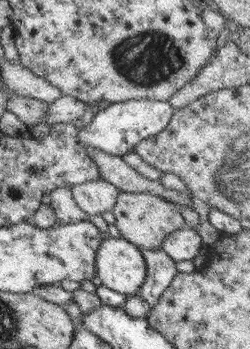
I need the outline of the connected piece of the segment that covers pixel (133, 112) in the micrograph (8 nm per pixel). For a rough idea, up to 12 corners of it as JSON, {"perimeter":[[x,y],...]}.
{"perimeter":[[139,99],[95,110],[77,144],[122,157],[164,129],[170,104]]}

